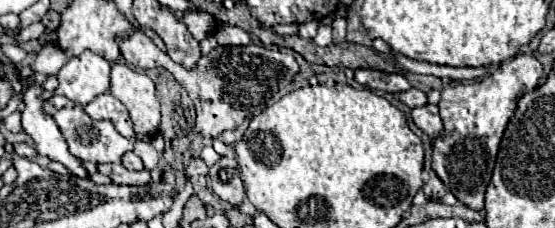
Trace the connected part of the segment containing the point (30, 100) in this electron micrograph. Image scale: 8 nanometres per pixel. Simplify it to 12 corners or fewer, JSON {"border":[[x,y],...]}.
{"border":[[40,85],[24,93],[22,129],[36,151],[88,179],[56,121],[44,113]]}

